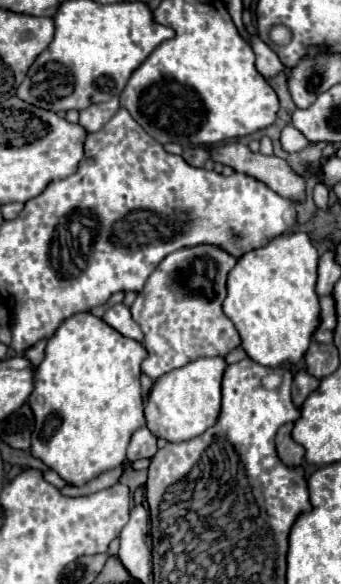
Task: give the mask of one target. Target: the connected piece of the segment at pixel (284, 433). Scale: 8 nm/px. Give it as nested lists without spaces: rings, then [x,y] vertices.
[[[285,424],[279,428],[277,436],[275,436],[275,448],[277,448],[277,454],[279,454],[279,460],[285,464],[285,466],[291,466],[291,468],[297,468],[301,466],[303,462],[303,446],[299,446],[297,442],[293,442],[291,438],[291,428],[293,424]]]

